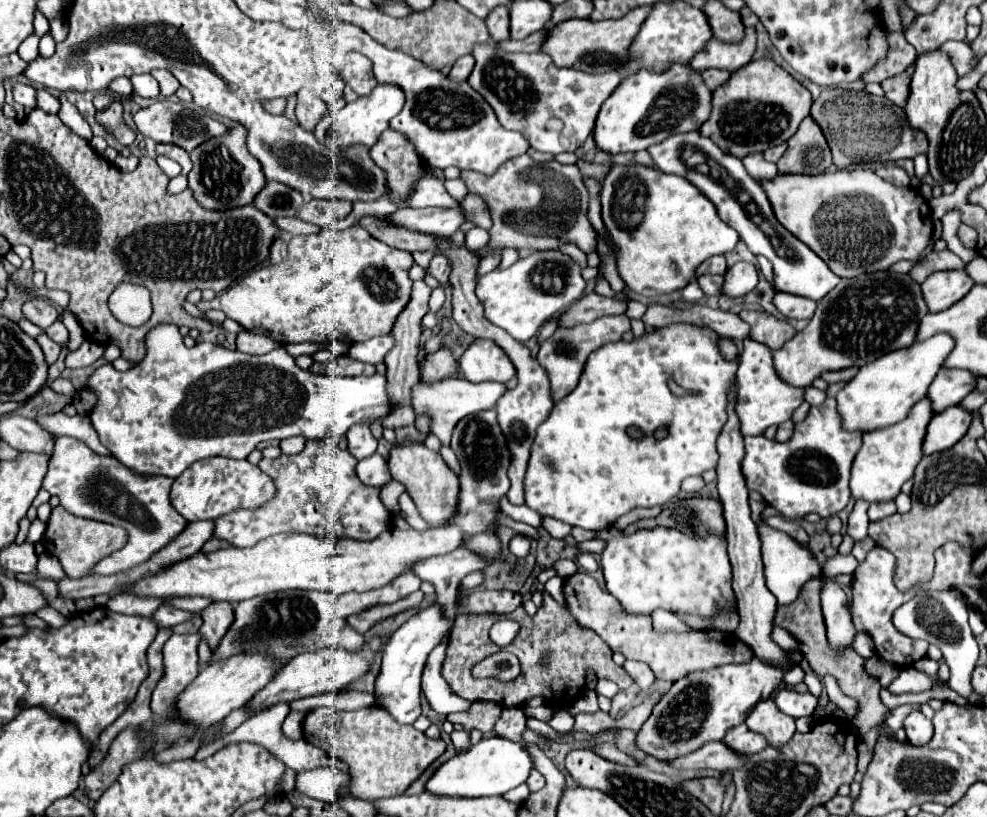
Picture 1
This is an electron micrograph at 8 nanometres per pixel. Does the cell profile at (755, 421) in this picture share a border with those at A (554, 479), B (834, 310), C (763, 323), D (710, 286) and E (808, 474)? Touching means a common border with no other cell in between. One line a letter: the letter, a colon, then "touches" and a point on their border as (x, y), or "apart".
A: touches (736, 370)
B: touches (781, 377)
C: touches (760, 343)
D: apart
E: touches (753, 434)

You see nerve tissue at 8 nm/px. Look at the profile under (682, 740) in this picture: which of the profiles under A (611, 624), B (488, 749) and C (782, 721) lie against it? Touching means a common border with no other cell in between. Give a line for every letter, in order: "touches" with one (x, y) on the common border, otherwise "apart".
A: touches (712, 667)
B: apart
C: touches (755, 706)

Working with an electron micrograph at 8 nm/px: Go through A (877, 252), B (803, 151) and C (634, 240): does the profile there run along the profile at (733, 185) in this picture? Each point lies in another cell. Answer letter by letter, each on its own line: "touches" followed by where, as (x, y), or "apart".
A: touches (795, 235)
B: apart
C: touches (703, 195)

